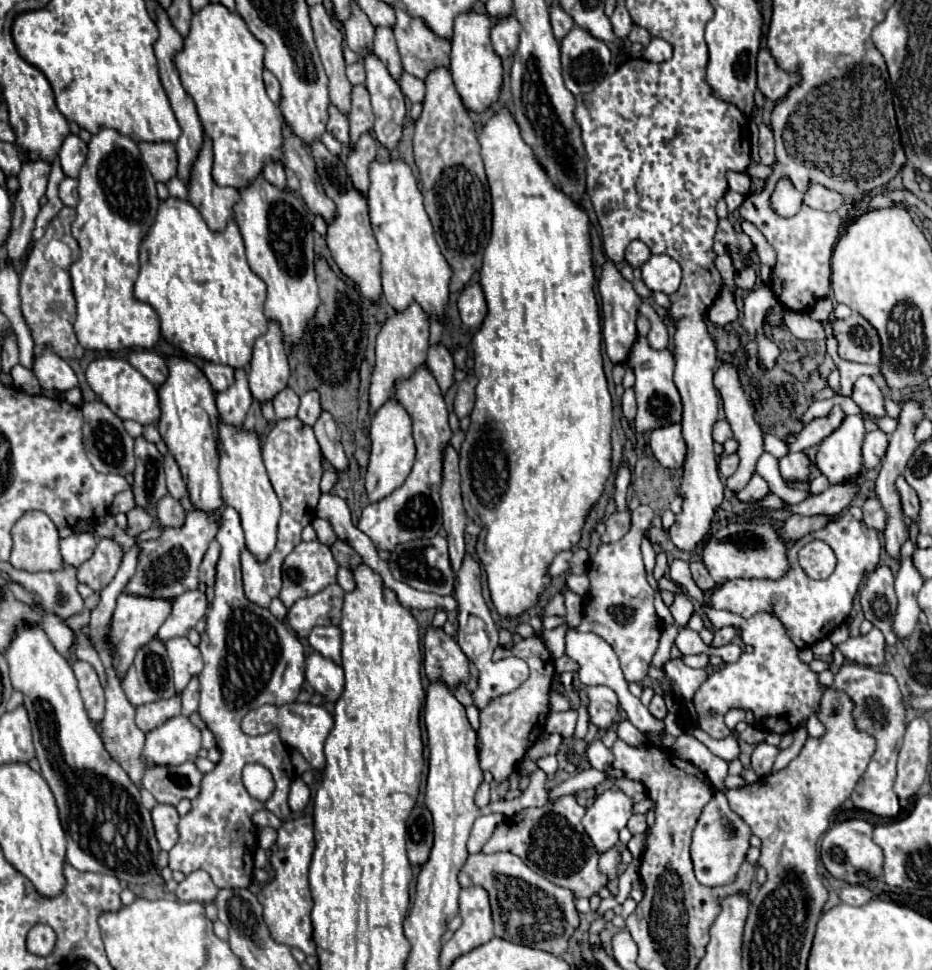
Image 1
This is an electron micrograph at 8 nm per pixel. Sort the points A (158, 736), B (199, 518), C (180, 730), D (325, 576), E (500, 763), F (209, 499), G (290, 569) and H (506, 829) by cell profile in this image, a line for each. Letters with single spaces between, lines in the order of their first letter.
A C
B
D G
E
F
H

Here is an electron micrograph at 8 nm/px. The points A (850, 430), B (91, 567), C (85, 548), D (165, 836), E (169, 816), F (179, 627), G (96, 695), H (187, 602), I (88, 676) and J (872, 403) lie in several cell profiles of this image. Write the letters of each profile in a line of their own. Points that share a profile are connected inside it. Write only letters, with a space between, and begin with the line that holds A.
A
B
C
D E
F H
G I
J

